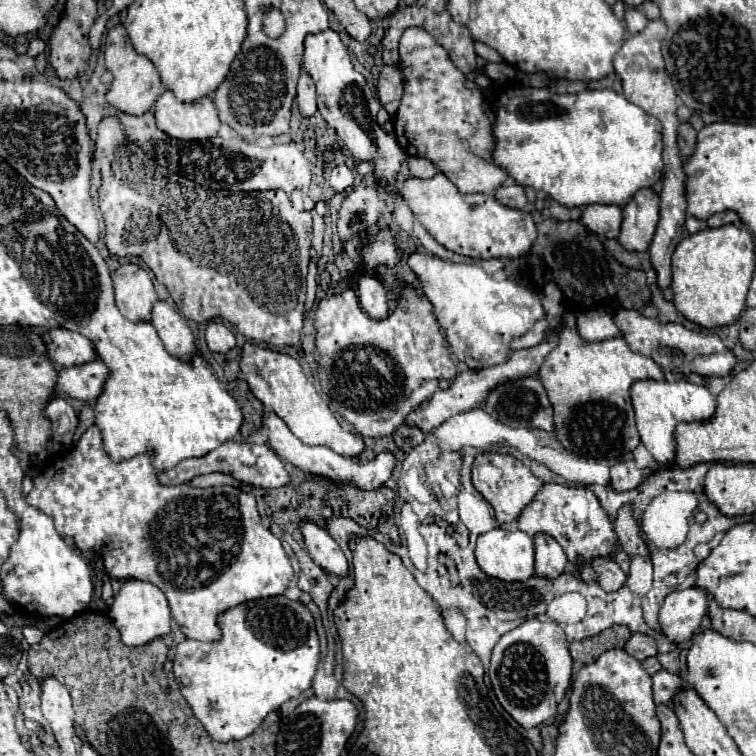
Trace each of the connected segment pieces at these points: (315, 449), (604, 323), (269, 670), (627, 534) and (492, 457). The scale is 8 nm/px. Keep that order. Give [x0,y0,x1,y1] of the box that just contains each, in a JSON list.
[[264,412,394,490],[576,310,618,342],[174,596,320,742],[614,506,650,558],[472,452,544,526]]

